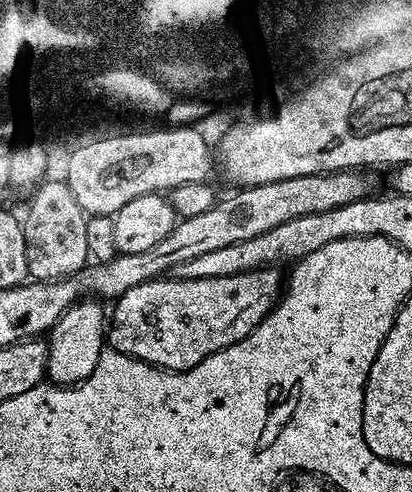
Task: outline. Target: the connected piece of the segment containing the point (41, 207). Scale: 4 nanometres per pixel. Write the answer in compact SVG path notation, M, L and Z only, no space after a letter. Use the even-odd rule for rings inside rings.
M61 178L52 179L43 182L33 192L22 225L30 257L29 278L34 281L69 279L87 266L89 259L86 258L90 255L90 231L86 228L88 216L70 186Z

